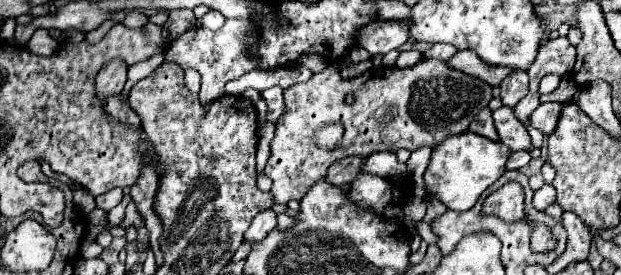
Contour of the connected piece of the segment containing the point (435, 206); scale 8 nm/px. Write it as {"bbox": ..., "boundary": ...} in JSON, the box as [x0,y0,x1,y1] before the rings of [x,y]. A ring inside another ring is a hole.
{"bbox":[425,198,447,224],"boundary":[[[429,198],[429,202],[427,202],[427,214],[425,214],[425,222],[427,224],[431,224],[435,218],[439,218],[441,214],[445,214],[447,212],[447,206],[445,204],[441,204],[439,200],[435,200],[435,198]]]}

